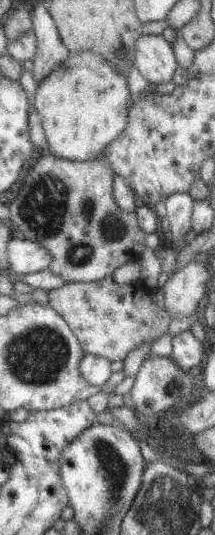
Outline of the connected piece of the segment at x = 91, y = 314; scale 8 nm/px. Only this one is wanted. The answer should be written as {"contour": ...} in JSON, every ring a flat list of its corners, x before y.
{"contour":[[113,275,91,282,67,283,48,290,49,305,71,327,86,354,124,360,142,342,158,340,167,333,171,316,154,303,155,290,149,289,141,279,127,285,118,285]]}

